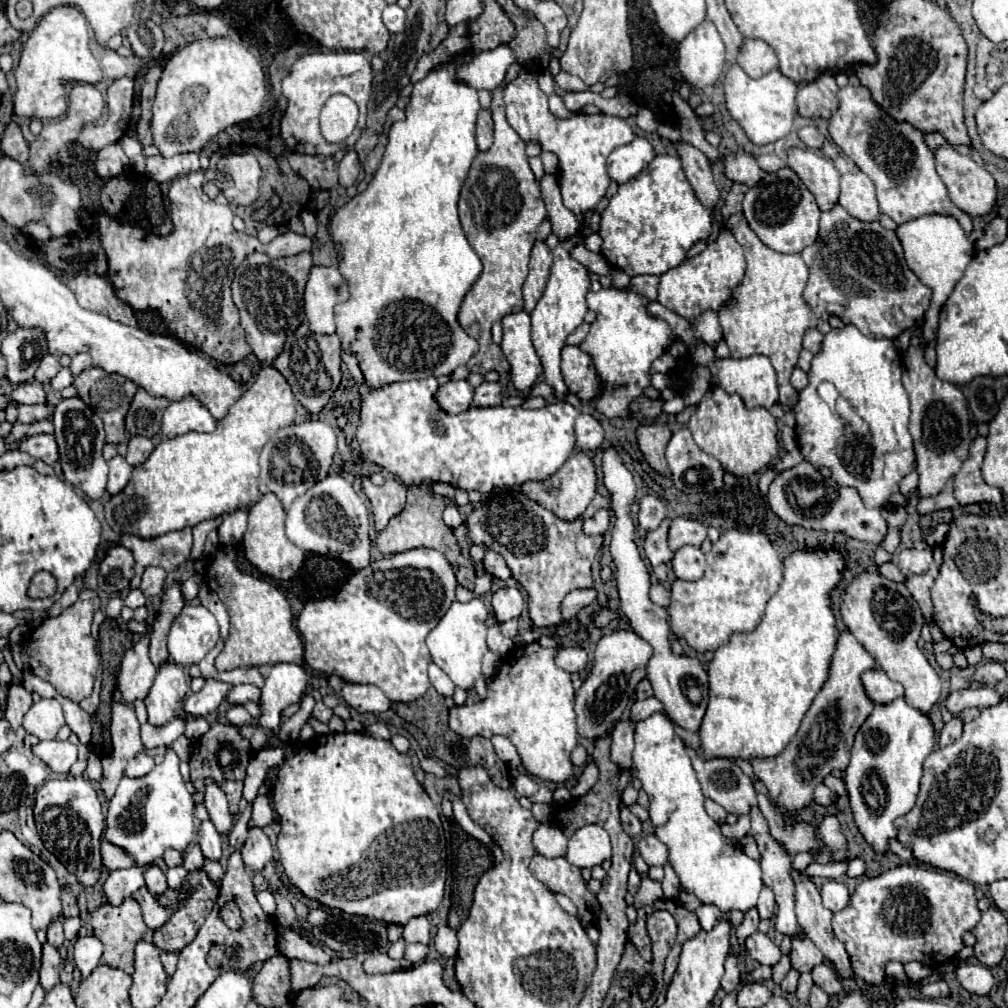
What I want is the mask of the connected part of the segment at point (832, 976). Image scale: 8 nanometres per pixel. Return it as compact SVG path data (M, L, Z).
M818 964L812 968L812 978L814 982L828 994L836 994L842 990L842 982L836 976L836 972L828 964Z

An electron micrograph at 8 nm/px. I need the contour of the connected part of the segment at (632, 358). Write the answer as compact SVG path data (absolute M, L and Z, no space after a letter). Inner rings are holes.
M602 288L598 292L588 292L586 302L588 308L598 316L580 348L592 356L596 370L608 368L608 372L598 370L602 382L606 382L608 388L604 390L604 396L596 398L596 408L608 418L626 418L628 400L632 400L632 396L642 396L644 388L650 386L650 364L672 344L672 330L668 324L664 324L664 320L654 320L648 316L642 298L628 290ZM644 364L648 364L648 368L644 368Z

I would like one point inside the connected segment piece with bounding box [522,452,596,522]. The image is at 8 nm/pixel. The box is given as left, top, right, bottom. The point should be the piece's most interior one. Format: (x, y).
(567, 492)

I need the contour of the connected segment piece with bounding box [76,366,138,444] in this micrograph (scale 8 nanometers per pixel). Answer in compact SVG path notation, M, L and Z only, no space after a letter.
M92 366L90 370L84 370L78 378L76 378L76 382L80 382L78 386L78 392L80 392L80 398L84 398L86 400L86 404L90 406L90 408L94 408L94 412L104 420L104 430L106 430L106 442L108 444L120 444L120 442L124 442L124 416L126 416L126 412L128 412L128 408L130 408L130 402L132 402L132 398L134 398L134 394L136 394L136 390L138 390L138 386L132 382L132 380L128 380L128 378L124 378L124 376L120 376L120 374L108 374L108 372L104 372L102 368L98 368L98 366Z

